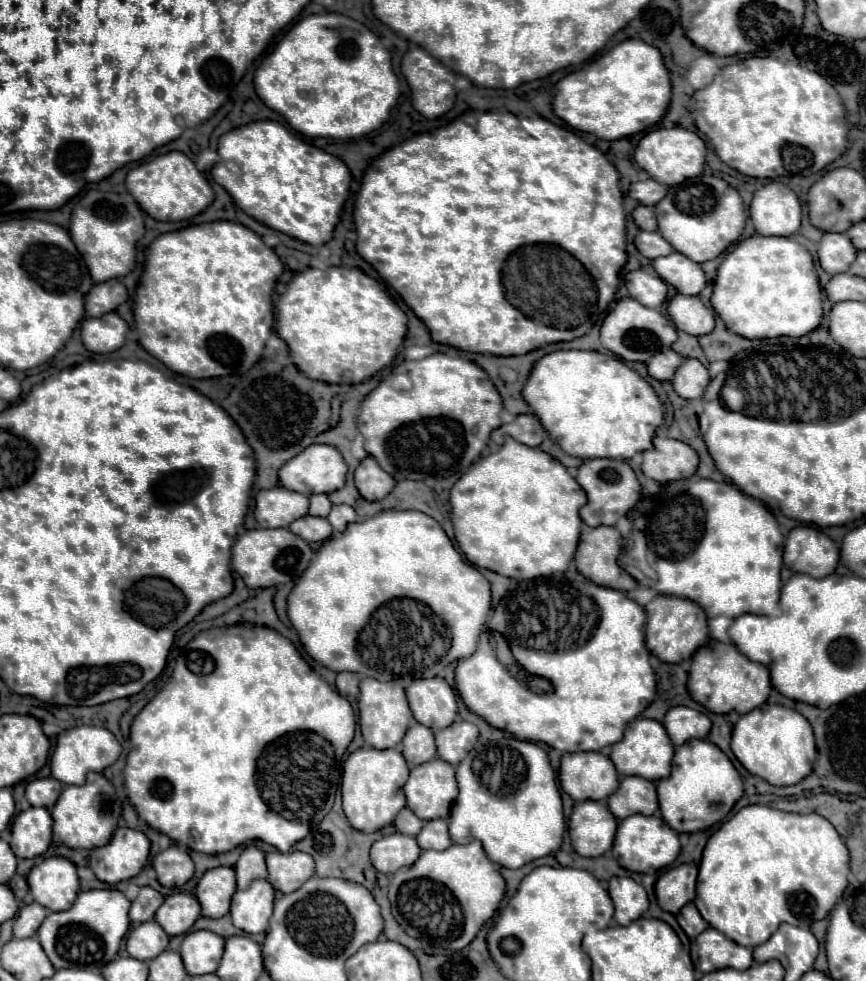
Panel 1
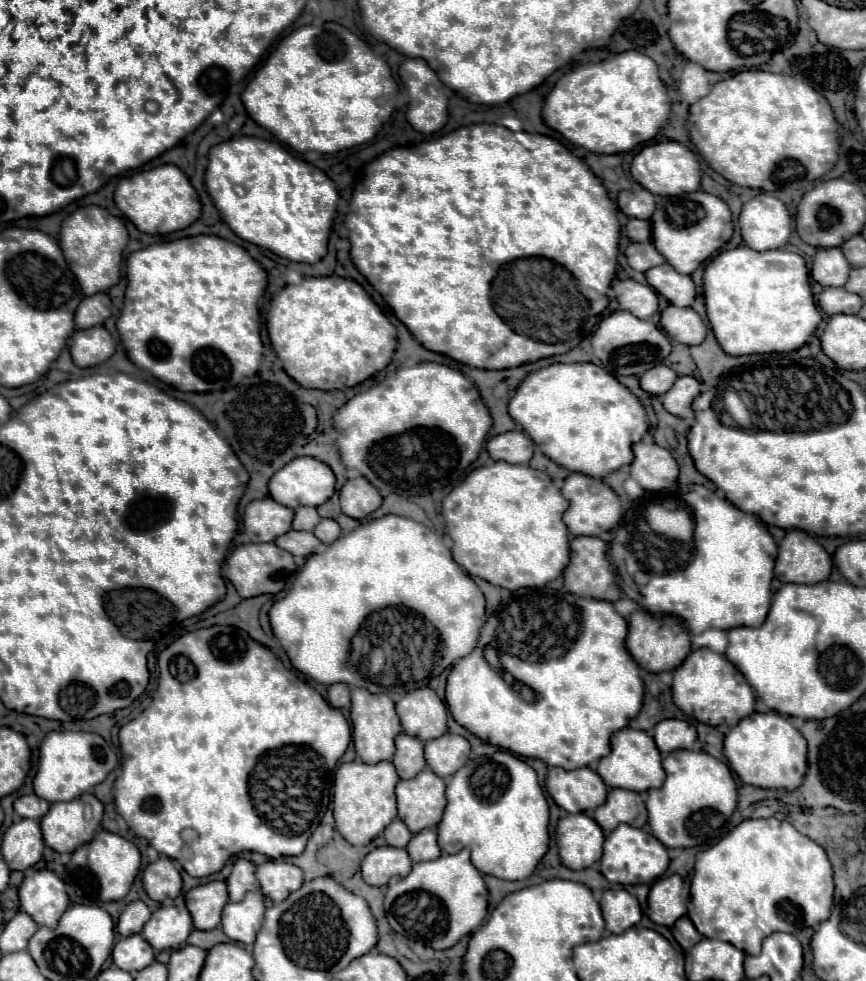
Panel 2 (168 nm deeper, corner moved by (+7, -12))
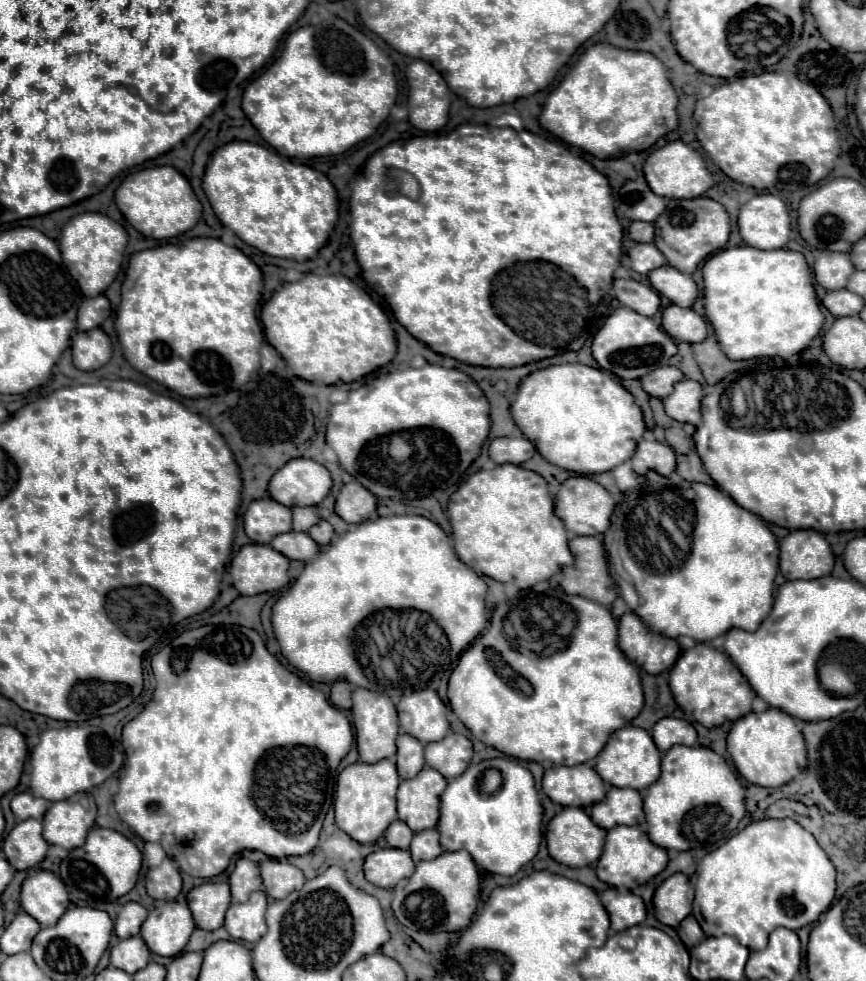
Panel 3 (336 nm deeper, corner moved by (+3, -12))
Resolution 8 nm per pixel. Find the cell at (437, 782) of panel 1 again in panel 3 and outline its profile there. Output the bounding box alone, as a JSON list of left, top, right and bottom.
[398,765,446,831]

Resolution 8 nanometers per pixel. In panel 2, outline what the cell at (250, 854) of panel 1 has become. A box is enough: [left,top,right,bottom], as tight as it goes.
[226,859,260,901]

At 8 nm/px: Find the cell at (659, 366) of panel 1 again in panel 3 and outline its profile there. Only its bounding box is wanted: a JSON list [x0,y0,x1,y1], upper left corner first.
[640,365,684,399]

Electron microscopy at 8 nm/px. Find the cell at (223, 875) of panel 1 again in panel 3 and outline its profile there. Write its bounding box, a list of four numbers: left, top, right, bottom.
[188,883,230,929]

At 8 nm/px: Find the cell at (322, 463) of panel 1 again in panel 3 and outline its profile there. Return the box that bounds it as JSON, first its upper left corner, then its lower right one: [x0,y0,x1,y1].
[268,459,330,507]

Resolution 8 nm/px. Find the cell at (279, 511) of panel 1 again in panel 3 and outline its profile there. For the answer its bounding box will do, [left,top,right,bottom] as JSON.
[244,499,292,543]

